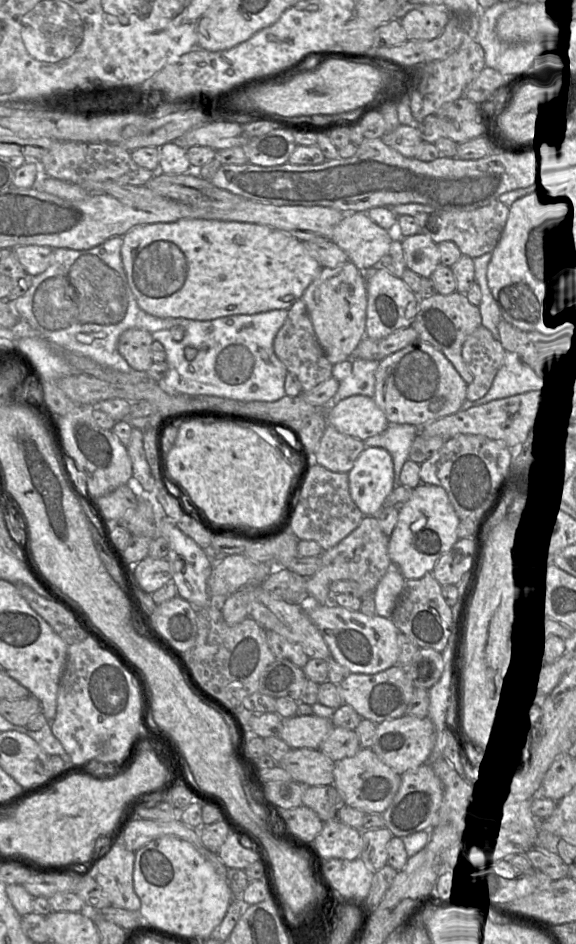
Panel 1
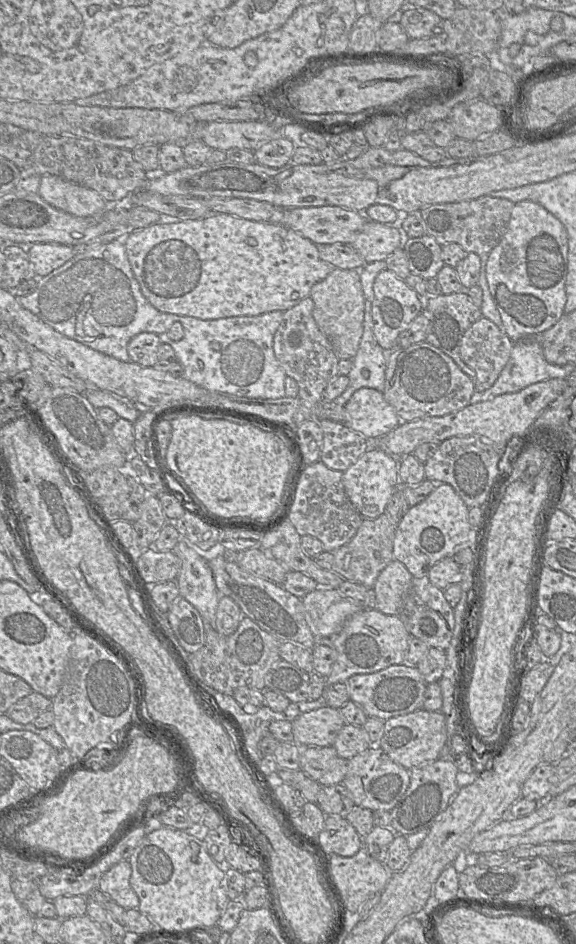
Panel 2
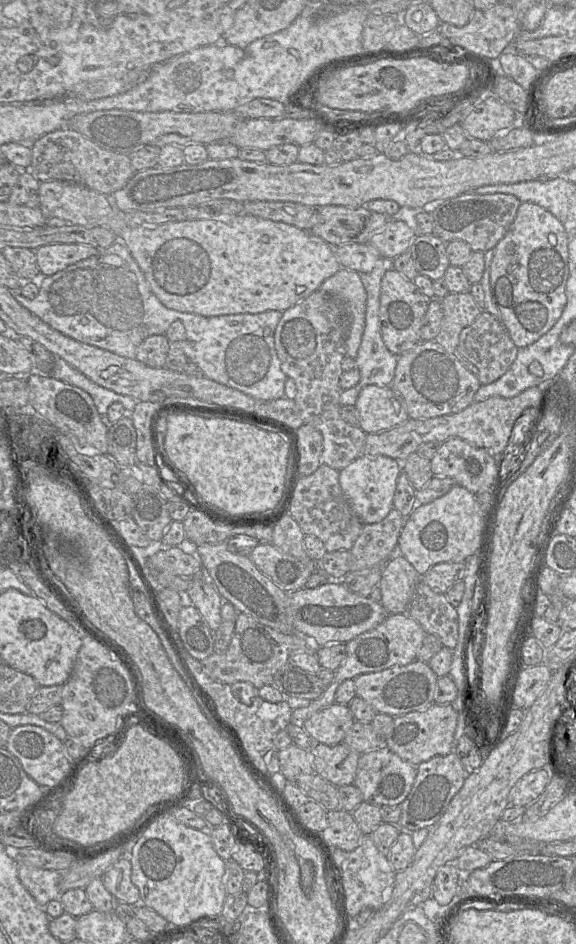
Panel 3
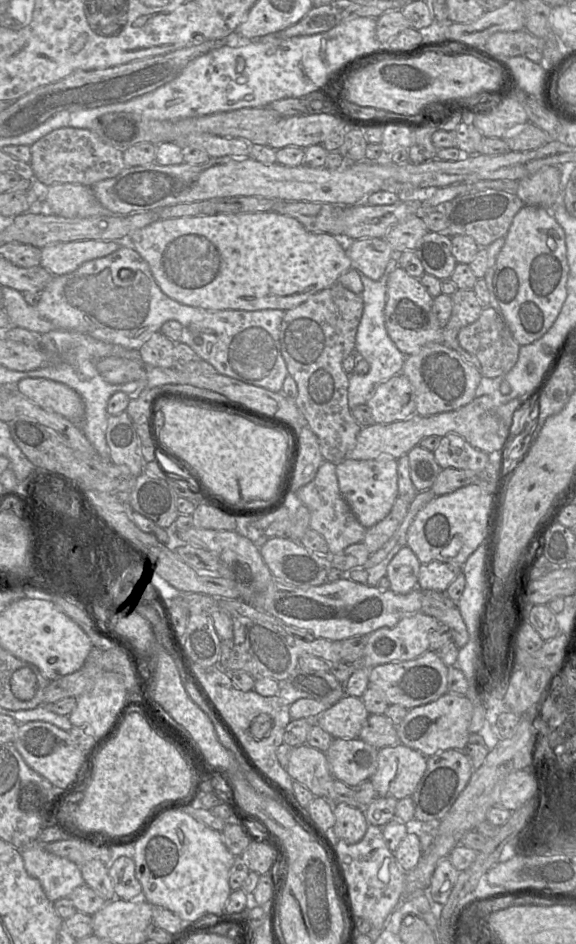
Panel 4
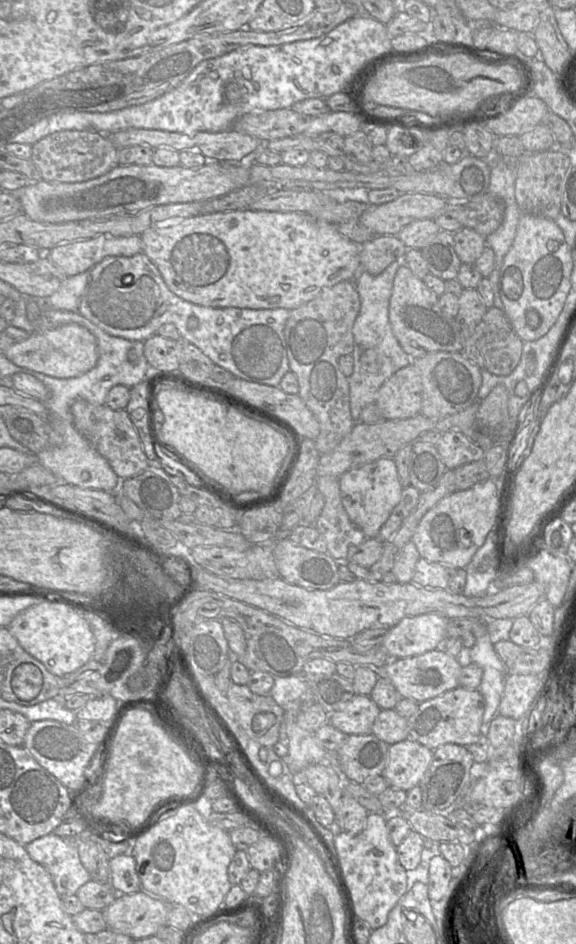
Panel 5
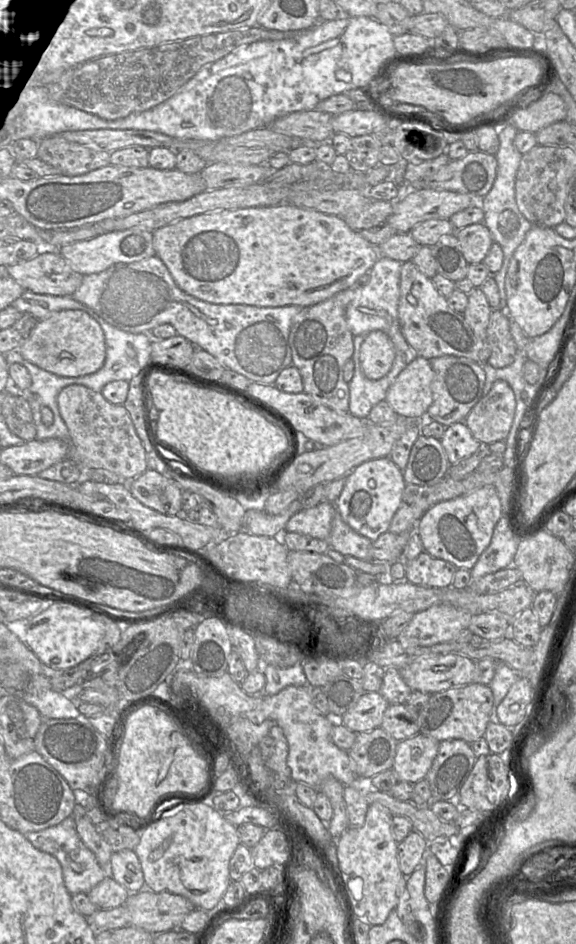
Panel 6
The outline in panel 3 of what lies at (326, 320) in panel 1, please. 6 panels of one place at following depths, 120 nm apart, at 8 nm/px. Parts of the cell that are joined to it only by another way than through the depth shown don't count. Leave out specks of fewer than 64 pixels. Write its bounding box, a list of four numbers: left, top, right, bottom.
[318,268,367,359]

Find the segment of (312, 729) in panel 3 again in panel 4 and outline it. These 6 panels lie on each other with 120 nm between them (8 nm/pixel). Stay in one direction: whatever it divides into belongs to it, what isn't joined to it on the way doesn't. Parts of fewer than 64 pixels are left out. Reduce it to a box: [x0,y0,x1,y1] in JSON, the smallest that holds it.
[315,695,369,739]

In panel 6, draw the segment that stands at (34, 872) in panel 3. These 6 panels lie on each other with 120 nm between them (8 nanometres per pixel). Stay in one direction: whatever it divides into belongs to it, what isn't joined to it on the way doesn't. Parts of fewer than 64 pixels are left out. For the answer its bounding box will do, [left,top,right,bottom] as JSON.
[23,816,111,895]

